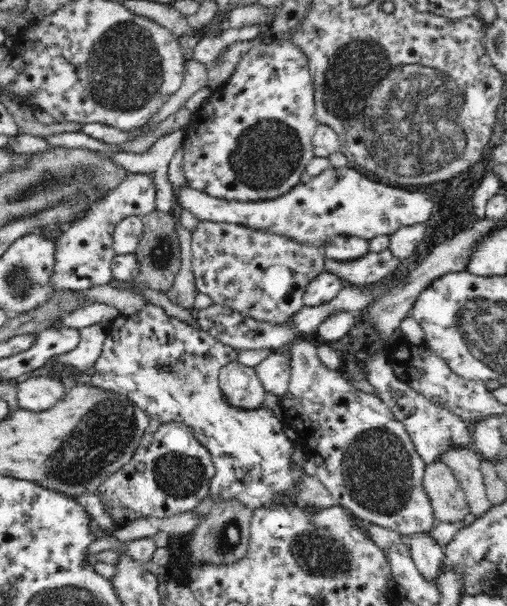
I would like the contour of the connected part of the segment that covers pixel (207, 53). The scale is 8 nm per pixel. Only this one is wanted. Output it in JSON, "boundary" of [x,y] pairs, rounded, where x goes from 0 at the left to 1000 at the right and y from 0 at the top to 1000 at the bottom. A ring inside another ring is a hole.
{"boundary":[[[501,40],[477,48],[444,45],[422,58],[398,59],[381,78],[381,96],[410,107],[460,69],[509,64],[513,51],[515,40]]]}

